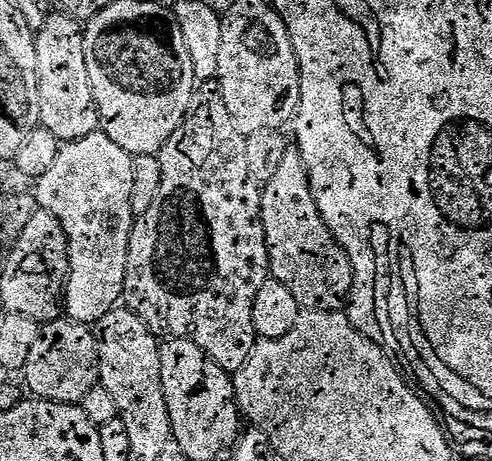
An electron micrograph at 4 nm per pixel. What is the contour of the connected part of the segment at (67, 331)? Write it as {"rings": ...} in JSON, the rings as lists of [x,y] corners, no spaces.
{"rings":[[[60,317],[52,323],[46,324],[39,332],[37,345],[33,345],[33,353],[25,368],[27,375],[26,390],[34,398],[48,399],[51,403],[82,404],[89,393],[99,383],[99,339],[90,326],[85,323],[76,323],[74,319]]]}

